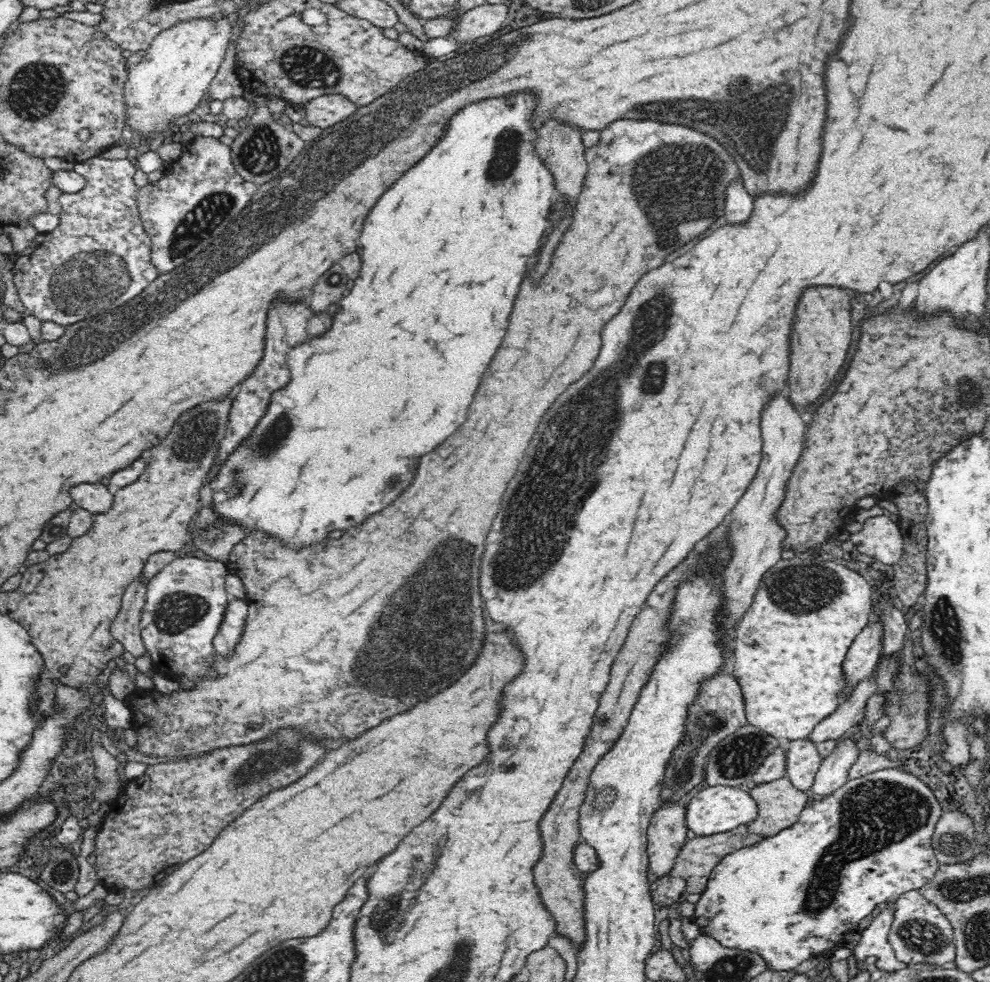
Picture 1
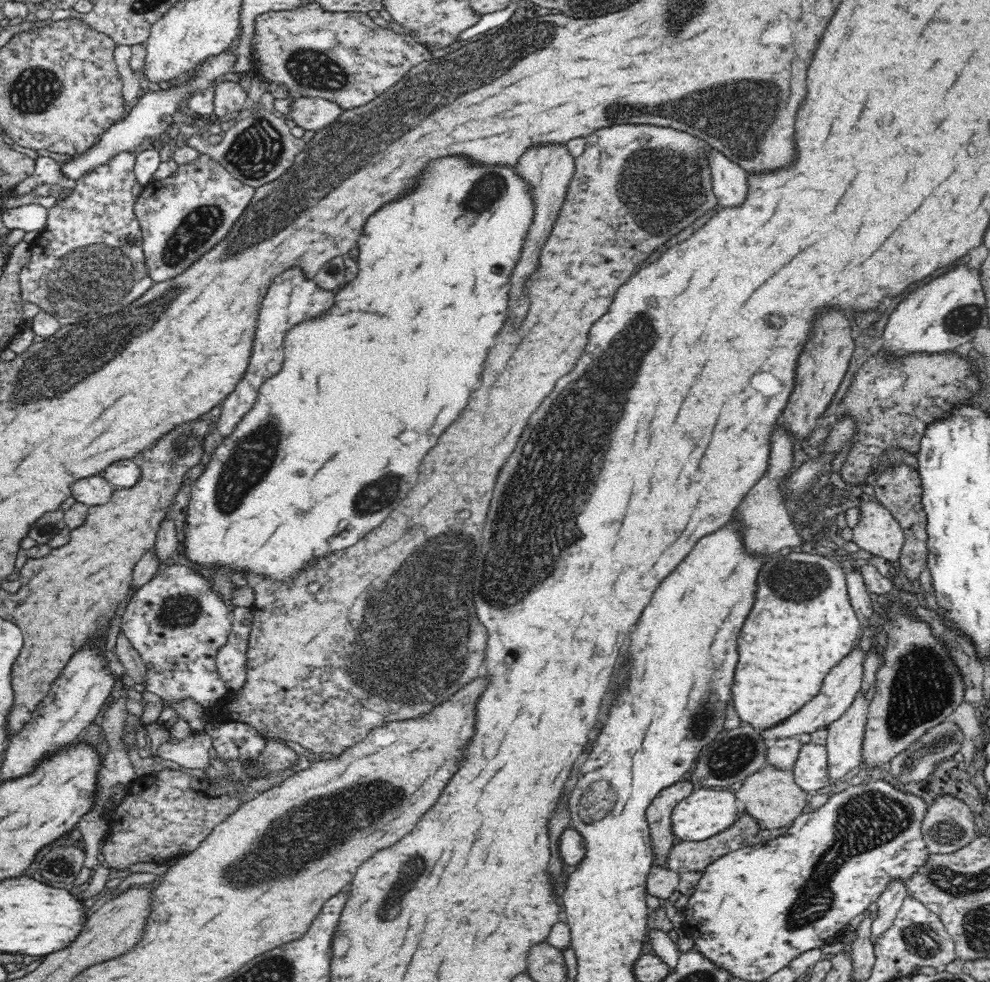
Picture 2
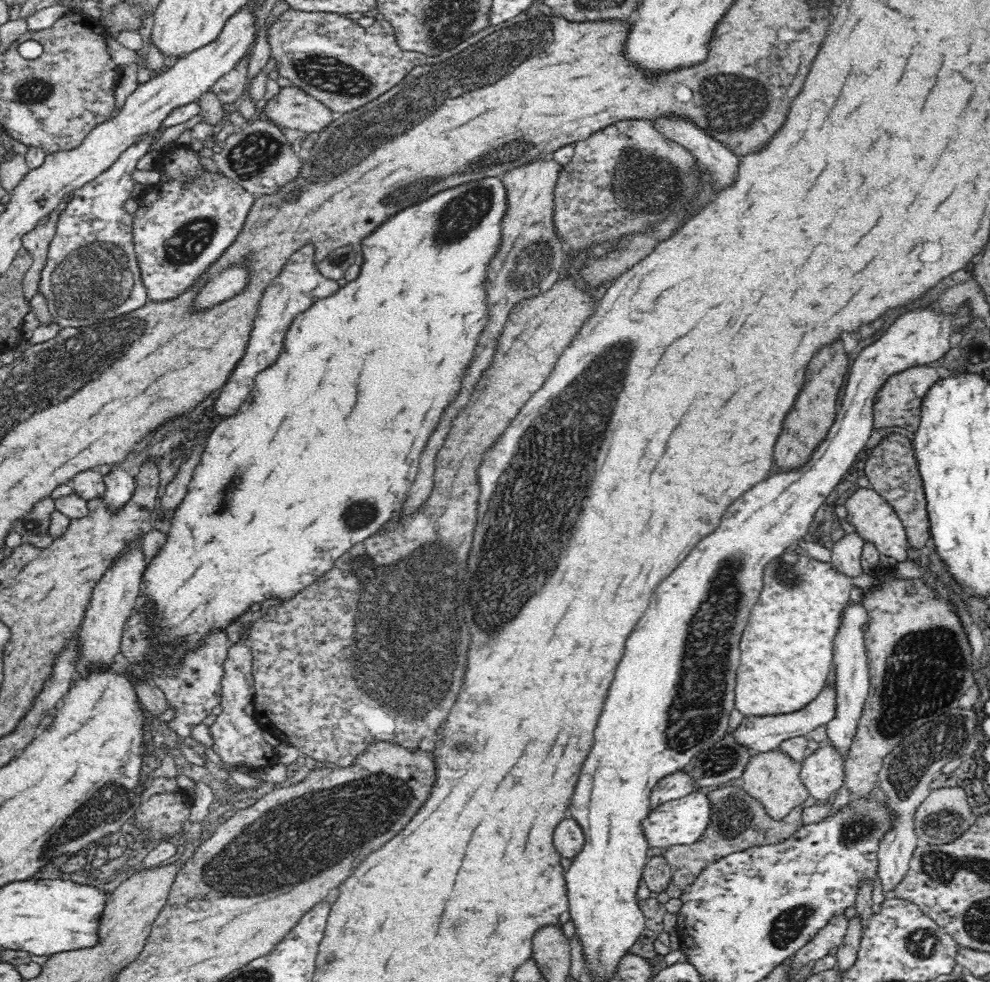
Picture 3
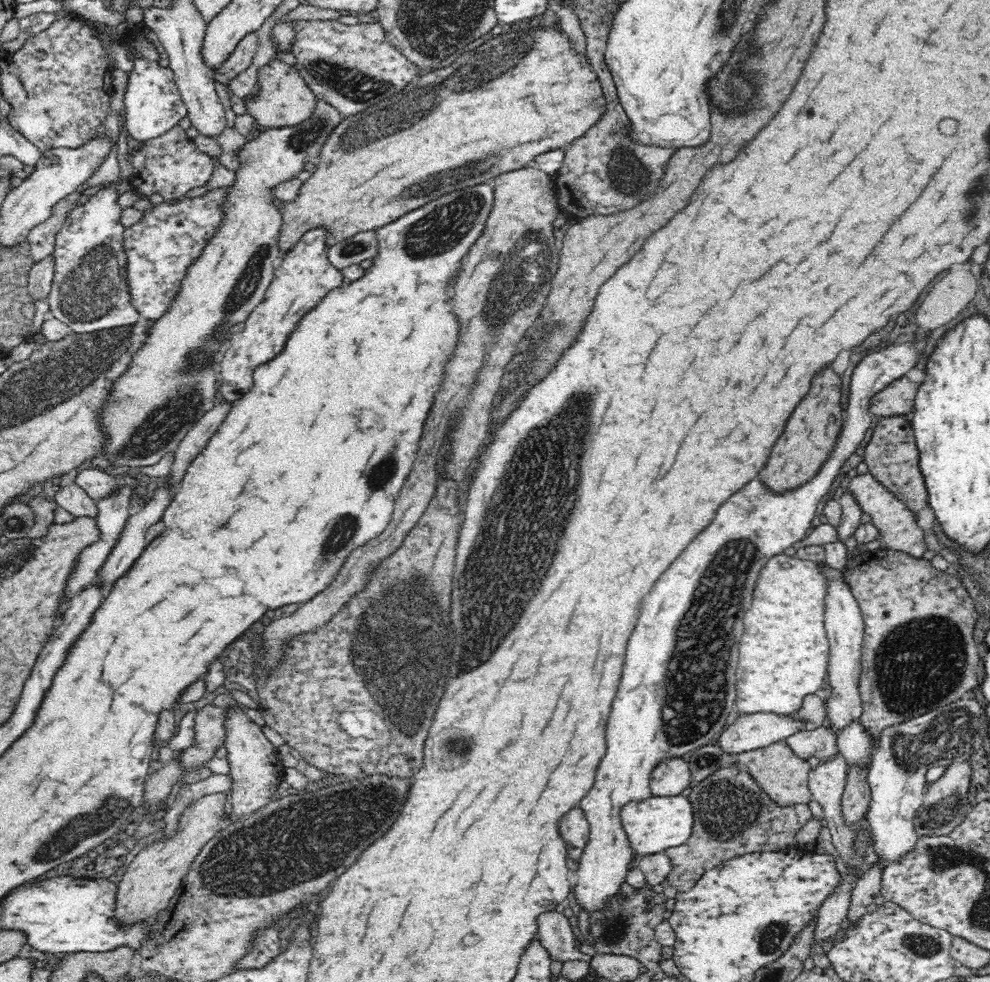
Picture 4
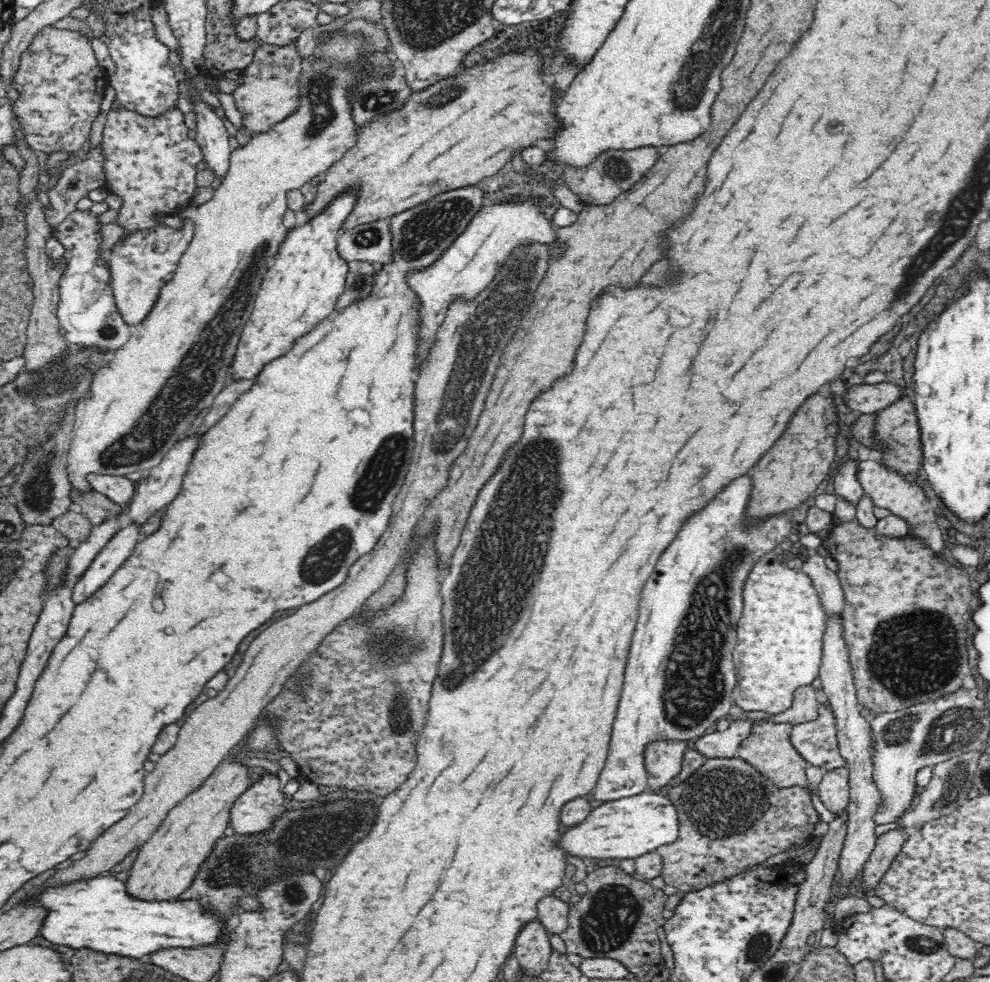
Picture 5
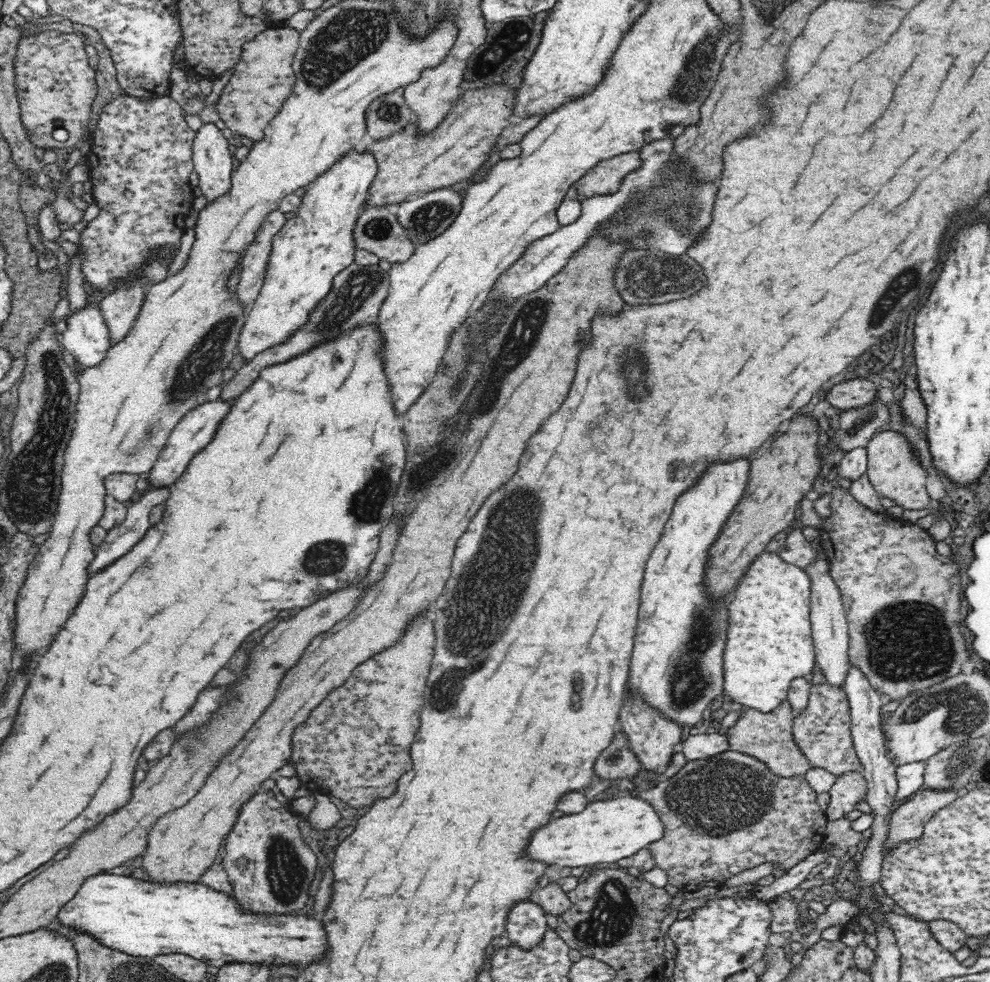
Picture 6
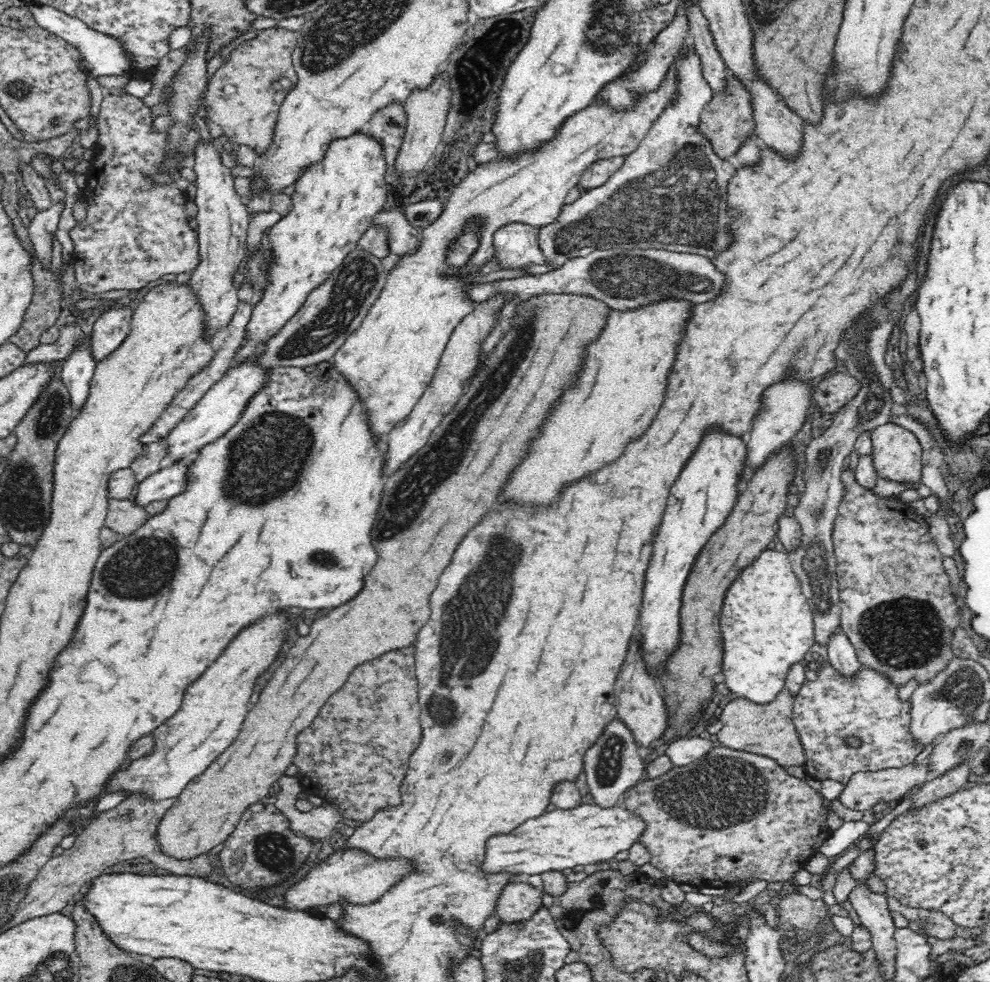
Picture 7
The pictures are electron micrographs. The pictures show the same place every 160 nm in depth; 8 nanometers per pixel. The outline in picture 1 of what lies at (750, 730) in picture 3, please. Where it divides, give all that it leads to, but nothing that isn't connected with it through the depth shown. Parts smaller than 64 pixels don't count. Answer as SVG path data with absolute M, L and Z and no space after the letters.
M882 622L867 626L850 645L848 656L844 660L844 686L836 694L836 701L846 701L854 688L874 671L883 642Z

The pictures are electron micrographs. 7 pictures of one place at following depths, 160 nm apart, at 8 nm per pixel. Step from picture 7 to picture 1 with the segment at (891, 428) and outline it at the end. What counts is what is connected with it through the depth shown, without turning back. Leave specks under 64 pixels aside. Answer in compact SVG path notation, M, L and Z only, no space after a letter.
M887 515L872 516L862 522L862 528L850 536L851 543L855 546L856 552L871 556L884 564L896 564L904 550L904 538L898 521L892 521Z

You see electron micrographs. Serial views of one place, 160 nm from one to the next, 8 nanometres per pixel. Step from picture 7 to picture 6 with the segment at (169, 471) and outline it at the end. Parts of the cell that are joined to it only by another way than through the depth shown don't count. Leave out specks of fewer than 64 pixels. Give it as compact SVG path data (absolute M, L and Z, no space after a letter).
M151 486L139 495L137 501L127 508L126 518L116 527L111 528L102 544L95 547L95 557L89 566L89 576L112 564L124 556L132 546L138 544L151 526L150 511L170 498L170 486Z

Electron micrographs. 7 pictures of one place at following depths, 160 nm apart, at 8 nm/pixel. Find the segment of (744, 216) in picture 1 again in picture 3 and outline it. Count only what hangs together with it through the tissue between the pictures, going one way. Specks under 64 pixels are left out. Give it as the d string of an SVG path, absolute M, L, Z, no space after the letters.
M662 114L662 116L652 118L650 123L654 125L658 133L687 148L697 159L697 162L707 167L707 172L711 174L711 178L714 178L714 188L716 190L722 190L724 186L732 184L734 176L738 172L738 162L740 162L738 158L740 157L736 156L724 143L710 136L708 132L704 132L693 120L684 120L684 118L685 116L678 118L675 114Z

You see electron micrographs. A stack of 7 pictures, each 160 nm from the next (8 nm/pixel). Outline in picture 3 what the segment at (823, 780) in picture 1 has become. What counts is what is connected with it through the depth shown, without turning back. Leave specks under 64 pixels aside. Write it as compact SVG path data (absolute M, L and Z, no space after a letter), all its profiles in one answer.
M848 600L848 604L842 610L840 626L833 640L832 662L835 668L836 712L834 712L834 718L826 724L826 735L827 743L840 750L845 758L848 756L869 694L869 666L867 665L864 631L861 629L866 622L866 609L860 603Z

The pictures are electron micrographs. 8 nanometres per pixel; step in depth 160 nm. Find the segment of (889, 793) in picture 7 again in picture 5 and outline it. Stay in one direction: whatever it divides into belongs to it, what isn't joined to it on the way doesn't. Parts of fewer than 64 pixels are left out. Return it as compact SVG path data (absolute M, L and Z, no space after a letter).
M846 766L825 771L818 792L828 811L834 814L846 811L850 800L850 774Z

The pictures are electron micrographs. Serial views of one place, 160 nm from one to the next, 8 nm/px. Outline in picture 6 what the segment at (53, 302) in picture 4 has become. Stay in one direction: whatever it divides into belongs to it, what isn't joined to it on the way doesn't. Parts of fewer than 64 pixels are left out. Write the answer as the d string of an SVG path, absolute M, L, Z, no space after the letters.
M86 306L67 318L68 328L60 336L60 343L72 354L75 363L70 371L76 379L85 368L96 366L110 348L110 332L105 326L99 306Z

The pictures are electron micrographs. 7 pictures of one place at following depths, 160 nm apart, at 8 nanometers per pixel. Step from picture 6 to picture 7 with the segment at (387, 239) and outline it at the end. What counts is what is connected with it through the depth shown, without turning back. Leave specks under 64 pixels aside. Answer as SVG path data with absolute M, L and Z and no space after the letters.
M393 210L379 212L373 218L373 224L387 226L390 253L402 257L407 252L415 252L418 249L418 242L420 242L418 229L411 224L404 212Z

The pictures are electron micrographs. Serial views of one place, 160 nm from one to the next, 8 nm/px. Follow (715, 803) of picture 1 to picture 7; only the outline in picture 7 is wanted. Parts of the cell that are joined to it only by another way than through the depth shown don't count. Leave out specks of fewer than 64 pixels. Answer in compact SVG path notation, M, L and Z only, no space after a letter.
M595 804L579 805L567 810L546 812L534 820L522 822L510 834L490 836L486 842L486 854L482 870L488 874L510 873L542 874L548 870L564 870L574 866L595 865L614 858L615 854L628 850L638 843L645 825L638 816L625 808L601 808Z

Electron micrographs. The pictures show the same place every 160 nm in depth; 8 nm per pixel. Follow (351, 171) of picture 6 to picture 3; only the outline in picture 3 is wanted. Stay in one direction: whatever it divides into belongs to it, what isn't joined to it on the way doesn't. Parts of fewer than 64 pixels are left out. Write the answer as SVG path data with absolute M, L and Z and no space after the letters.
M304 246L294 252L294 256L288 259L288 263L280 275L267 286L263 293L258 316L256 316L254 328L250 332L248 348L244 352L244 358L236 364L234 372L230 374L230 380L226 380L226 384L220 390L220 396L218 396L216 408L214 408L216 414L221 417L230 417L234 412L238 412L254 388L254 376L268 368L270 364L274 364L274 360L280 356L288 328L290 328L290 324L293 324L296 316L300 312L308 310L312 306L310 302L326 298L326 296L334 294L338 288L340 288L338 282L332 282L320 273L318 264L315 262L315 246Z

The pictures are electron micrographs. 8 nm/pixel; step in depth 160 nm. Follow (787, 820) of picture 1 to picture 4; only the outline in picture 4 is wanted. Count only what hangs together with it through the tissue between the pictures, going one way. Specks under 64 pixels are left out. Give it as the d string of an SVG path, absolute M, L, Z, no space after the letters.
M779 740L765 748L741 753L735 756L735 759L740 766L744 766L748 770L748 773L762 786L766 795L770 795L770 798L778 805L808 805L813 800L808 787L811 772L810 764L807 760L796 756L785 740Z

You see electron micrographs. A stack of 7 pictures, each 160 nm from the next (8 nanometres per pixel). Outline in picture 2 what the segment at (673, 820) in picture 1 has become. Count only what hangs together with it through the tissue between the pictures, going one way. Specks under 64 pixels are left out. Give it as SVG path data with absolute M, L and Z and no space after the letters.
M683 778L669 788L663 789L647 809L647 822L651 834L653 852L656 852L656 864L662 864L668 856L670 848L674 846L674 835L672 835L670 816L673 809L684 800L686 796L693 794L697 784L689 779Z

